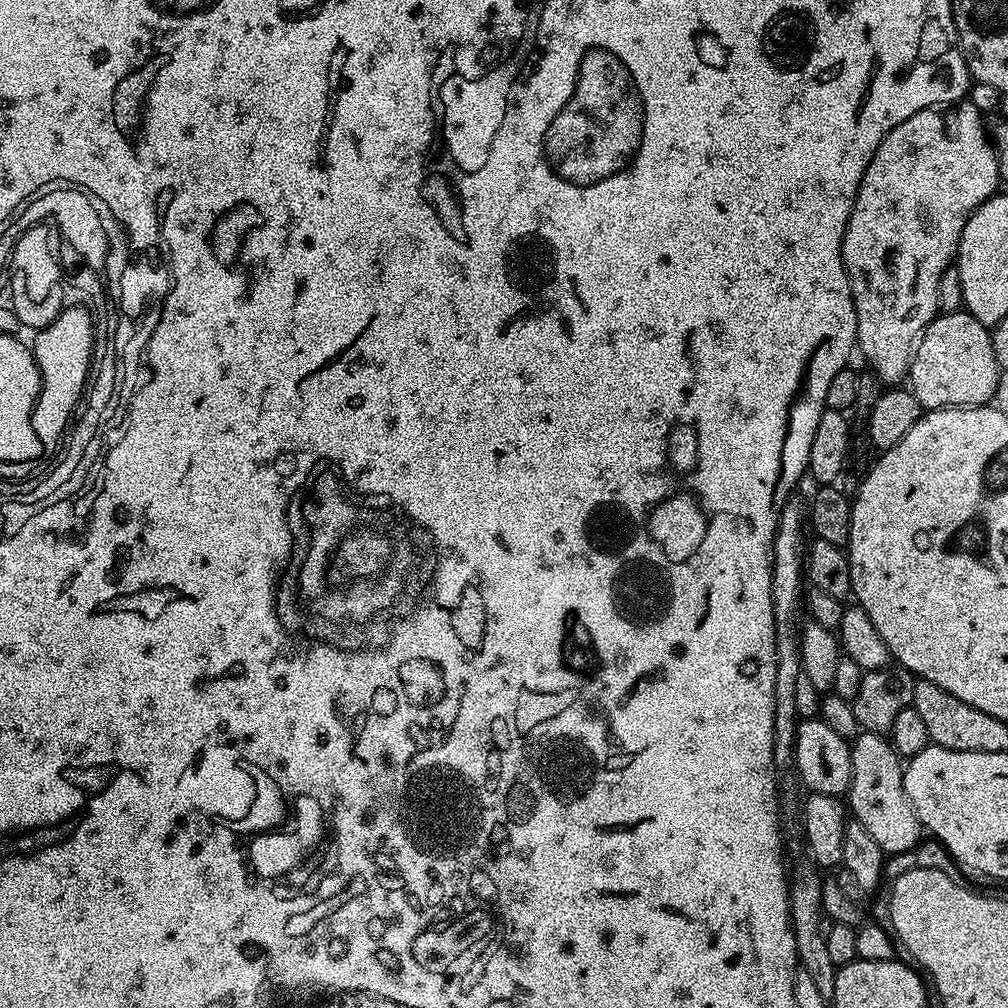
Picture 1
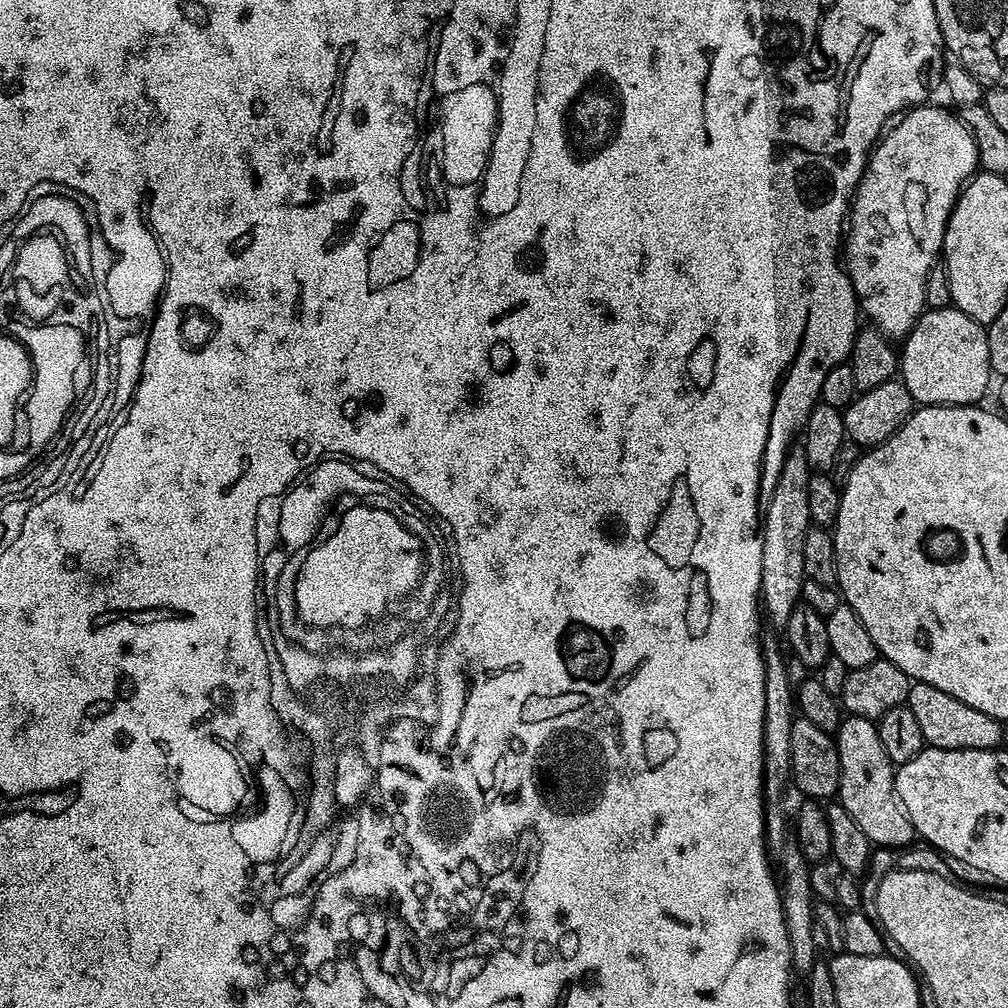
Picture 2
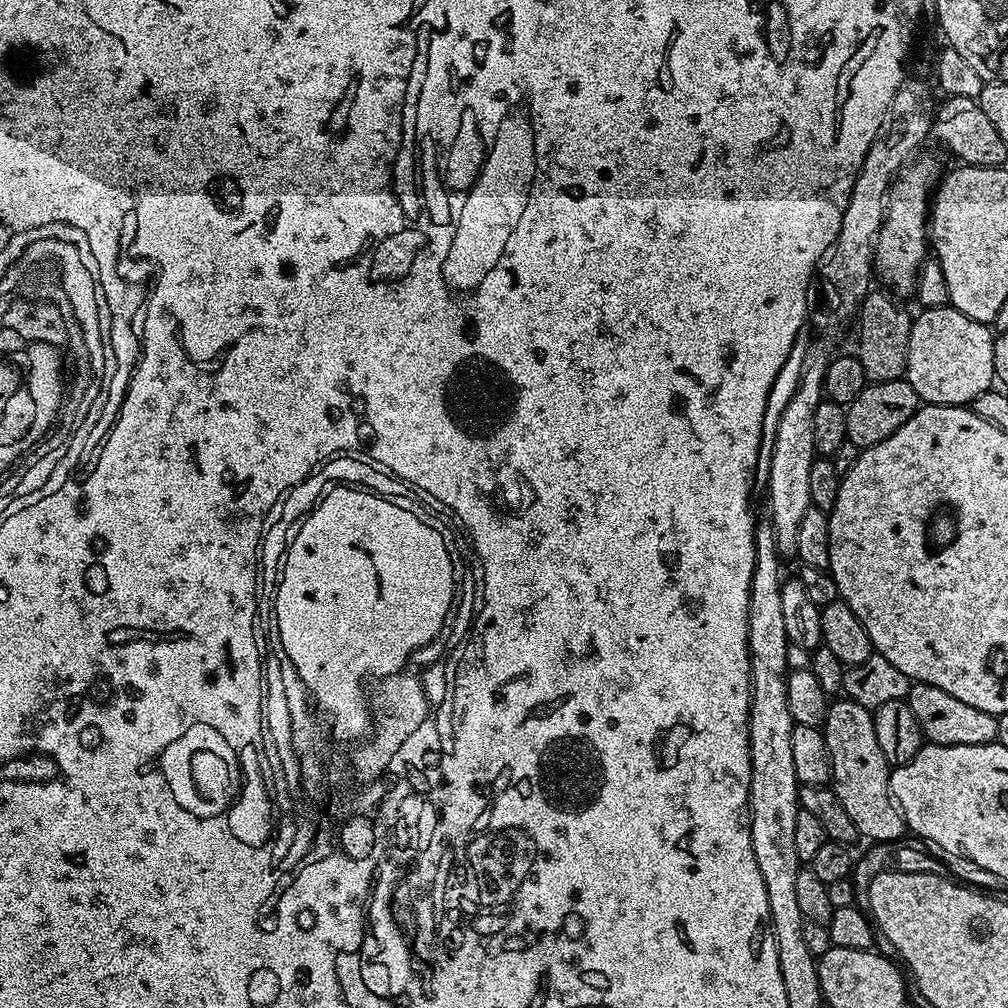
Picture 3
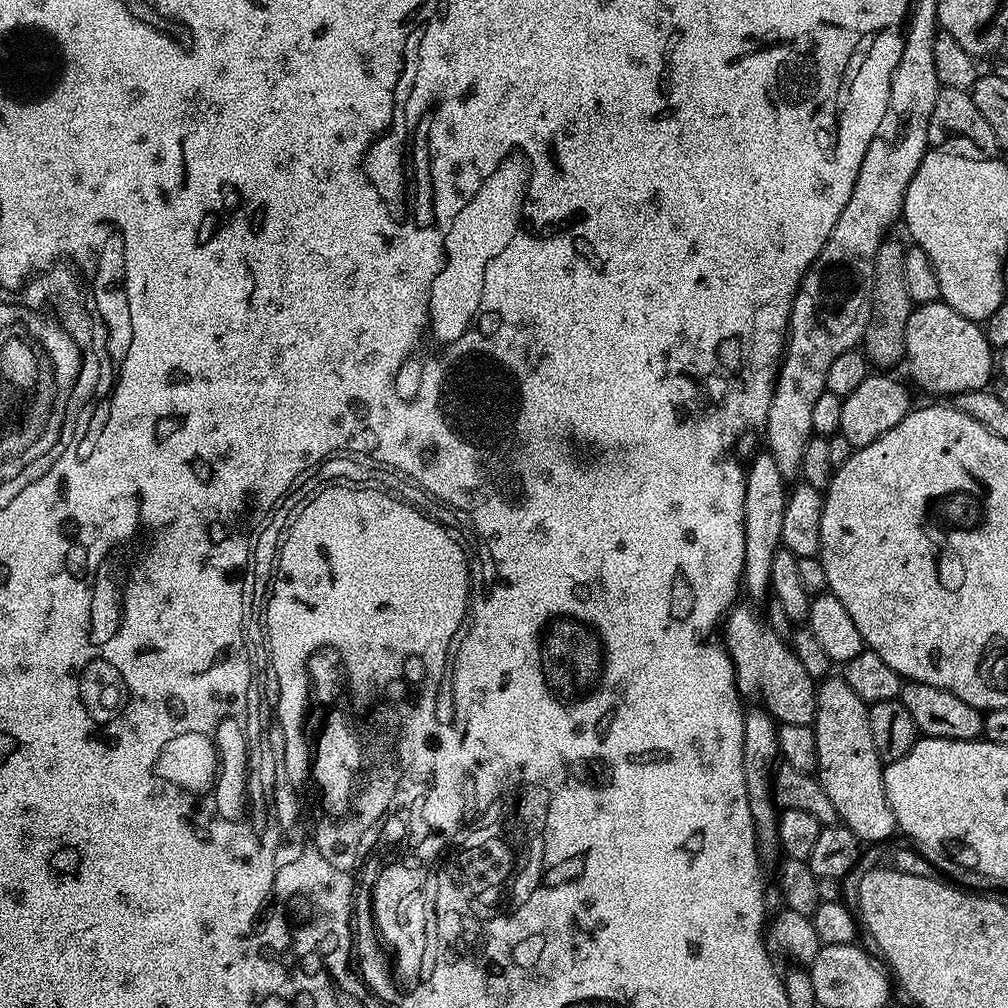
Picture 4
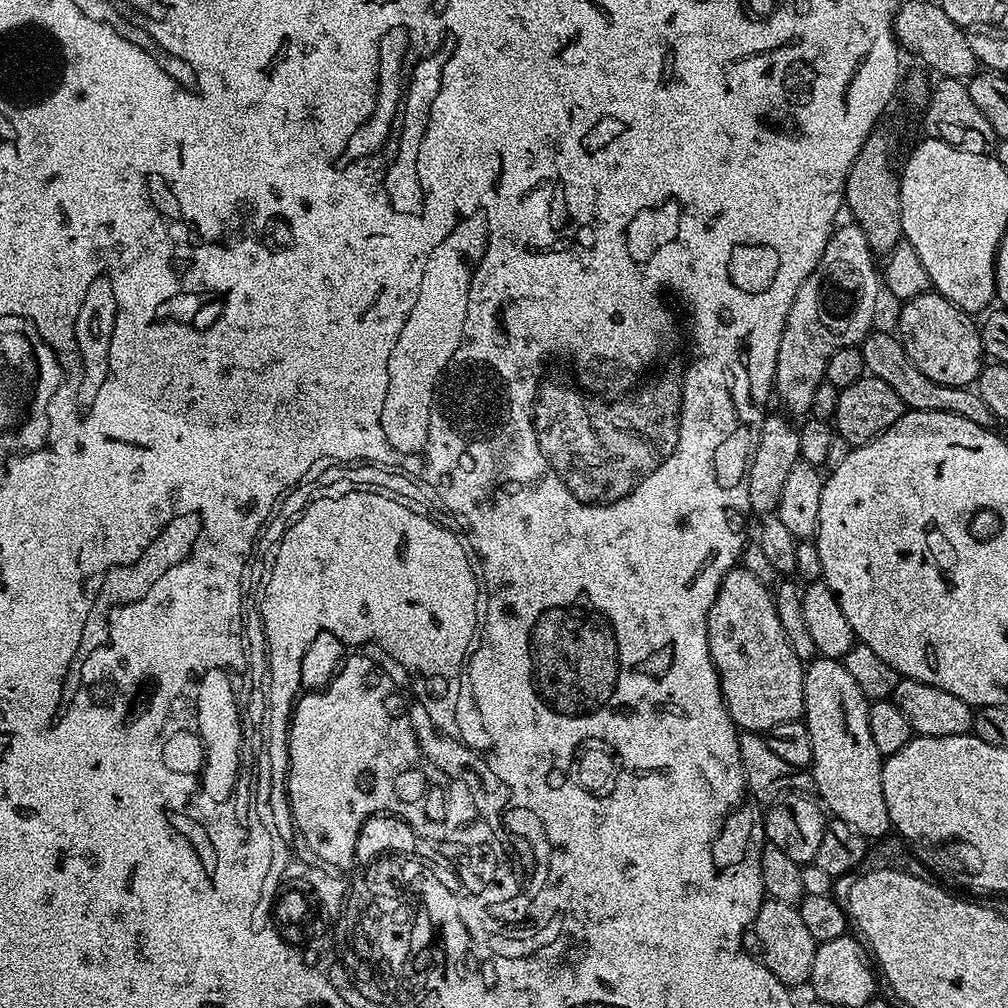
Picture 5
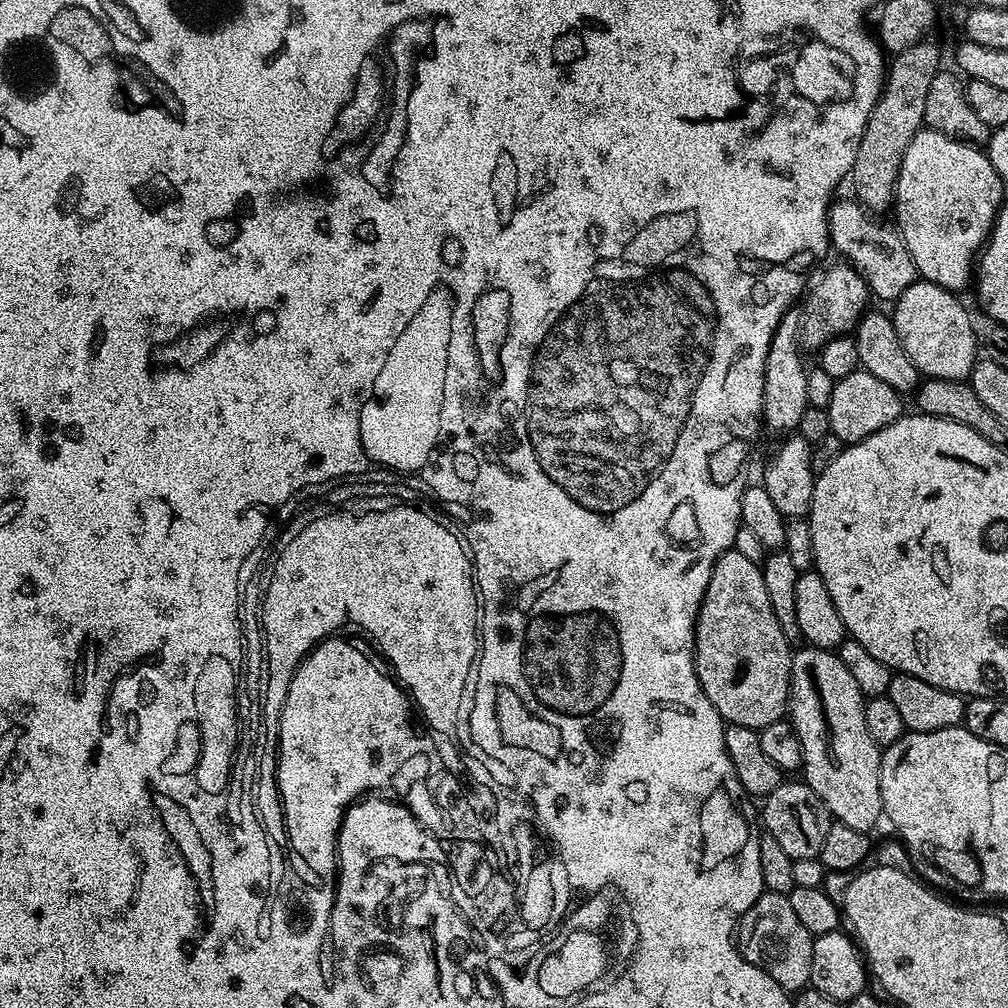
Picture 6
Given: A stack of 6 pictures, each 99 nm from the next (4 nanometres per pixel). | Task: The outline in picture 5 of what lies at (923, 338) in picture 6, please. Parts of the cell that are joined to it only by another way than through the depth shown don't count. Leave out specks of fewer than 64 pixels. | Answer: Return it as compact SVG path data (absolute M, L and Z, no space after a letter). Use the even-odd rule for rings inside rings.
M935 290L903 301L901 308L904 309L900 312L898 339L904 345L906 354L910 354L914 366L918 366L926 378L934 378L934 382L939 384L955 388L975 385L980 369L986 363L977 321Z

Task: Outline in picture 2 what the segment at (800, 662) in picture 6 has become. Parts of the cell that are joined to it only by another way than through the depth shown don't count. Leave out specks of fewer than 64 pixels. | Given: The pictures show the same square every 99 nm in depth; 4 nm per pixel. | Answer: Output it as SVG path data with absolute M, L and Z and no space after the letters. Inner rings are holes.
M845 715L840 728L834 733L836 749L840 758L840 790L838 802L858 822L858 827L866 838L872 840L873 845L884 848L896 848L903 850L917 839L916 827L910 822L906 810L896 793L896 768L892 760L886 754L886 746L882 746L880 729L875 723L861 716Z

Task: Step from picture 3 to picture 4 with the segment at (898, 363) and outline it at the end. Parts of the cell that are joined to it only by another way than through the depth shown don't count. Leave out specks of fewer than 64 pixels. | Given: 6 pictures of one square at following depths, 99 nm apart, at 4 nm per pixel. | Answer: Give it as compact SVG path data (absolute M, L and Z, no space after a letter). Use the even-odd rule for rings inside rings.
M892 238L885 239L874 258L874 290L872 291L872 309L870 322L864 331L862 351L869 365L880 370L892 370L896 363L906 356L906 322L914 307L910 290L906 290L905 245Z

